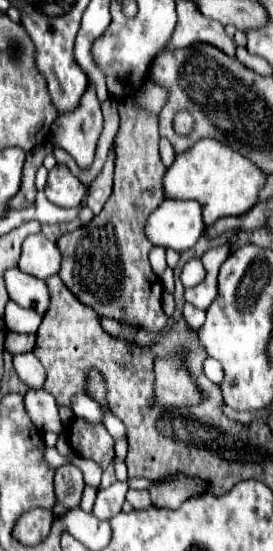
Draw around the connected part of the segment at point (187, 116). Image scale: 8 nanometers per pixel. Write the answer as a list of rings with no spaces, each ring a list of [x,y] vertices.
[[[181,109],[177,111],[175,119],[173,119],[173,127],[175,127],[175,133],[181,135],[181,137],[187,137],[191,131],[193,131],[193,115],[187,111],[187,109]]]

